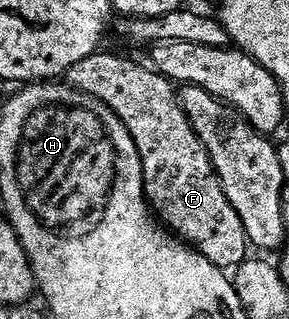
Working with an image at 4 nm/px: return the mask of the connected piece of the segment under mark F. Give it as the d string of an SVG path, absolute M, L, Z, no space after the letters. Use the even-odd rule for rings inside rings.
M100 49L89 57L81 57L81 61L76 61L74 65L69 65L65 79L71 86L109 105L125 129L129 129L141 157L143 192L159 222L184 243L200 251L213 265L224 269L234 268L243 262L249 251L241 217L237 217L237 209L229 205L229 197L225 197L225 189L221 189L221 181L209 161L209 153L205 153L205 145L201 145L197 133L193 133L193 125L189 125L189 117L185 117L181 109L176 84L154 67L143 63Z

